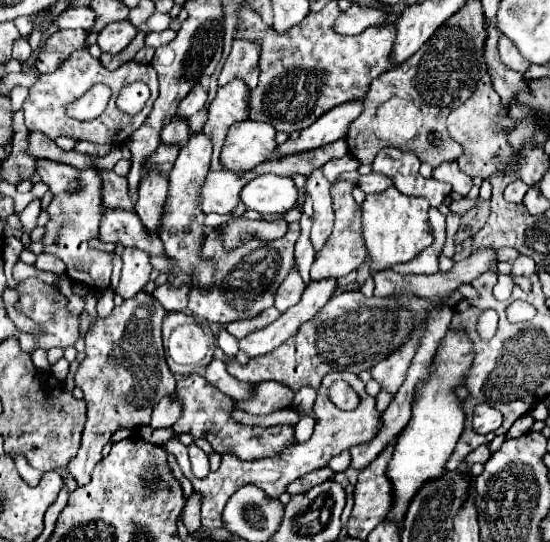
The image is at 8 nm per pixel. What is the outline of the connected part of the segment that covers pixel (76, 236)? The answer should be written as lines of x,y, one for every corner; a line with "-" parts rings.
85,169
81,173
81,187
73,191
73,195
57,195
47,213
51,215
47,223
47,233
43,239
45,253
59,257
67,265
67,277
75,277
75,281
87,285
93,291
111,289
109,277
113,267
113,257
107,251
99,251
89,247
91,239
99,239
99,221
101,221
101,177
99,169

